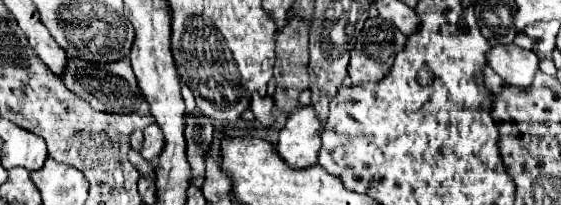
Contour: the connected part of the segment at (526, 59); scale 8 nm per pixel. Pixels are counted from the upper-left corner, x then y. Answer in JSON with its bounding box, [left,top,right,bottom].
[487,43,539,91]

